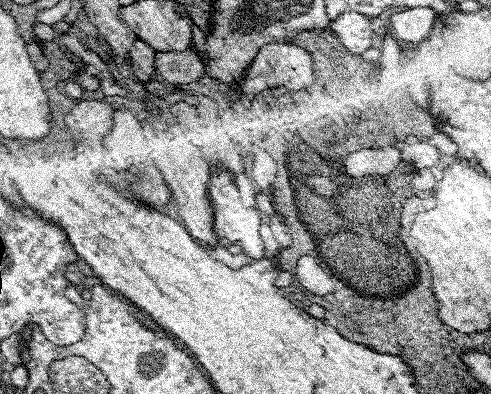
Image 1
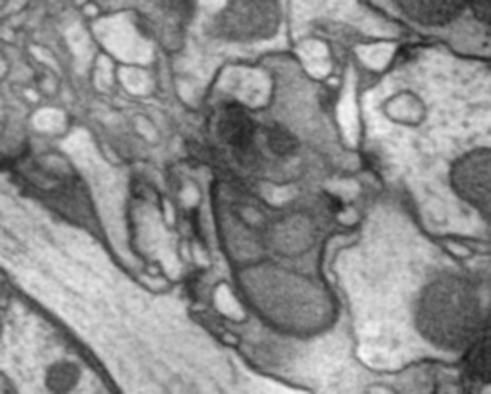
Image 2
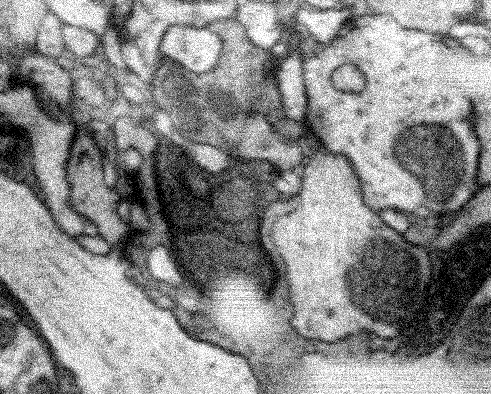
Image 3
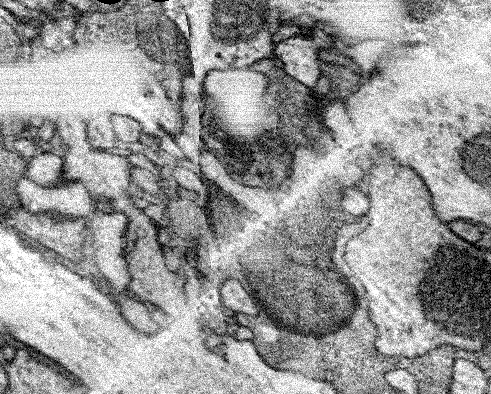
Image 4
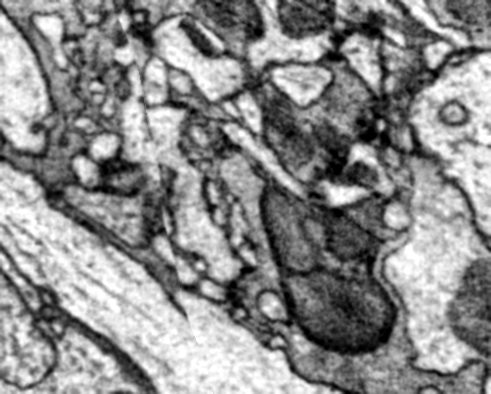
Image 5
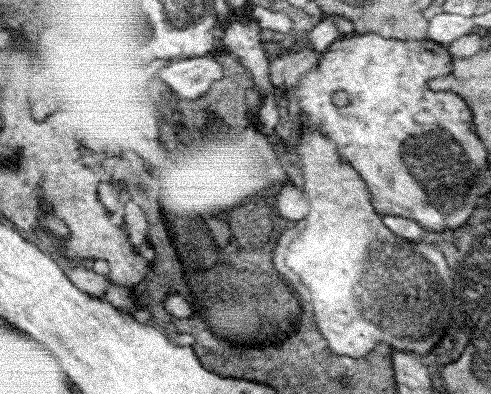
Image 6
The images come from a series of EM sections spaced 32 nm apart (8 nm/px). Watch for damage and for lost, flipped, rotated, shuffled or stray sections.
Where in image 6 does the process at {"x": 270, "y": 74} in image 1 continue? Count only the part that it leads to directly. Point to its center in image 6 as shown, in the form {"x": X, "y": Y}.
{"x": 191, "y": 79}

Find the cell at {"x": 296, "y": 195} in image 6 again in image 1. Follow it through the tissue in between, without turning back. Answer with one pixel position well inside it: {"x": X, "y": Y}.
{"x": 424, "y": 180}

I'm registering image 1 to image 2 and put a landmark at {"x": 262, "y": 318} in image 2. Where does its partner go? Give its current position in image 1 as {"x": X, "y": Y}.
{"x": 346, "y": 288}

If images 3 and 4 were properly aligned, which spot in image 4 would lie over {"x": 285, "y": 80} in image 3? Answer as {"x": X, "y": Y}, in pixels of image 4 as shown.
{"x": 331, "y": 117}

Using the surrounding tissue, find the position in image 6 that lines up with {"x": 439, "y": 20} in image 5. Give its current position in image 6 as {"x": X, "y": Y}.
{"x": 320, "y": 6}

